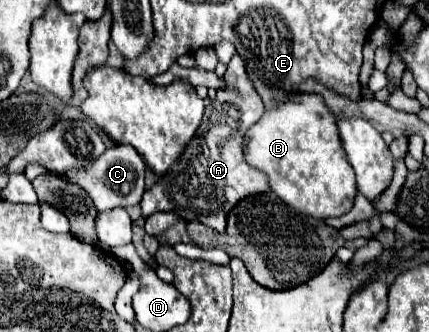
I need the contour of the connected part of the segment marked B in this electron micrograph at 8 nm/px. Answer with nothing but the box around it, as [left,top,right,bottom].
[245,92,355,220]

